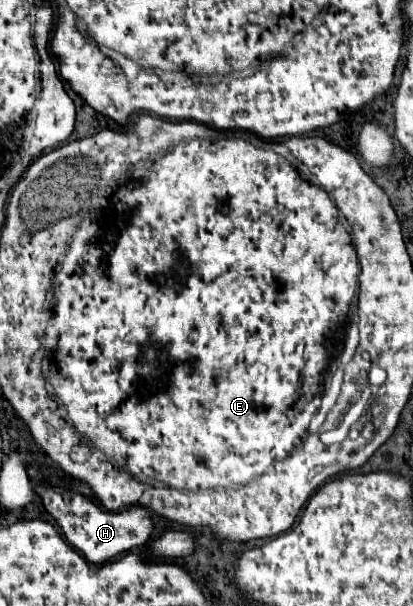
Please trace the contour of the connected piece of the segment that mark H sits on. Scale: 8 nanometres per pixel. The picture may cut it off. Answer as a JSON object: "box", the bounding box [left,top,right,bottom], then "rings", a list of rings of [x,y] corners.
{"box":[37,487,151,563],"rings":[[[41,487],[37,489],[41,495],[44,508],[51,513],[51,517],[57,521],[57,525],[63,529],[63,535],[67,541],[79,549],[91,563],[105,563],[121,553],[127,553],[135,547],[141,547],[147,543],[151,535],[151,519],[145,509],[127,509],[127,511],[105,511],[85,499],[83,495],[68,491],[63,493],[53,487]]]}

